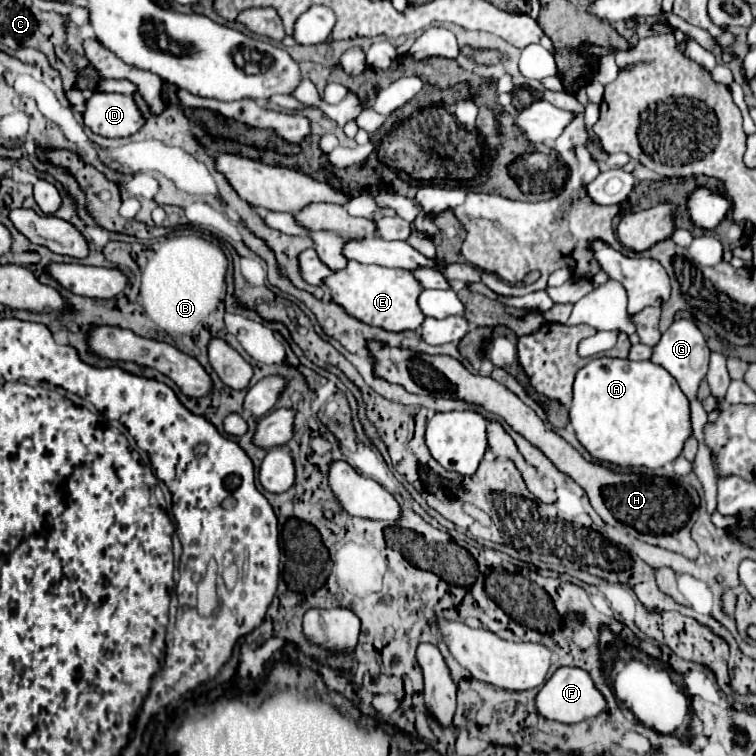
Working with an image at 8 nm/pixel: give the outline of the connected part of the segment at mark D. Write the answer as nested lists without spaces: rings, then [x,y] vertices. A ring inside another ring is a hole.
[[[87,93],[83,123],[103,137],[129,137],[145,123],[145,119],[131,95]]]

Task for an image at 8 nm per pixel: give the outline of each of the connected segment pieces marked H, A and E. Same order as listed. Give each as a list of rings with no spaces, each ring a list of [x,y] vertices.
[[[369,341],[369,351],[375,359],[375,375],[387,379],[389,383],[403,385],[409,393],[431,395],[431,397],[451,397],[465,403],[483,407],[489,413],[499,415],[507,425],[523,435],[533,447],[537,447],[545,457],[567,477],[579,483],[597,515],[611,527],[627,531],[631,537],[645,541],[649,545],[663,547],[667,551],[679,553],[687,559],[697,559],[699,549],[691,539],[691,527],[695,523],[695,501],[685,485],[667,477],[645,477],[631,471],[615,473],[599,463],[585,461],[565,439],[561,439],[553,429],[545,427],[543,421],[529,409],[515,393],[497,383],[491,377],[481,377],[469,373],[461,361],[449,355],[423,355],[409,349],[393,349],[379,341]]]
[[[597,357],[577,371],[569,423],[575,429],[575,437],[591,457],[619,467],[663,467],[665,463],[671,463],[681,455],[683,443],[691,435],[689,399],[681,391],[679,383],[661,365],[655,365],[651,361],[613,357]]]
[[[349,261],[345,269],[329,275],[323,285],[329,289],[331,301],[343,307],[351,317],[371,327],[381,327],[393,333],[407,329],[415,331],[425,319],[417,305],[417,293],[421,293],[421,285],[417,285],[417,281],[413,281],[413,275],[405,269],[389,269],[381,265],[363,265]]]

